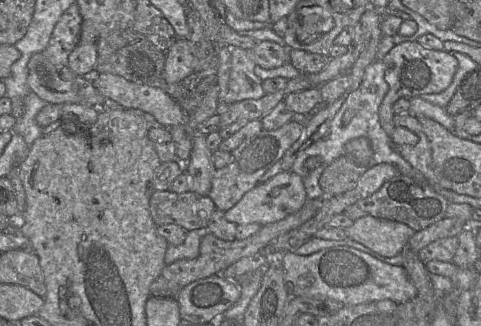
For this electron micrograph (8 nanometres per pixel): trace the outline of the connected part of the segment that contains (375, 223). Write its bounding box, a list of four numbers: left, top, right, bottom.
[345,216,415,257]

